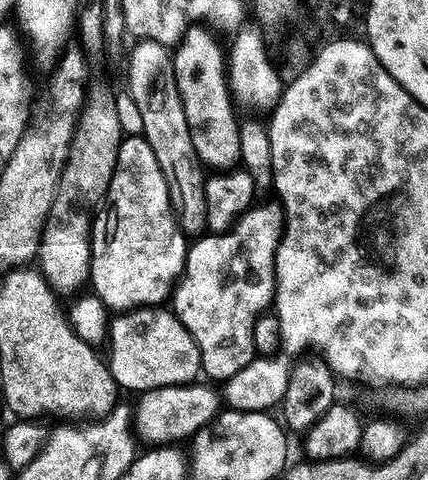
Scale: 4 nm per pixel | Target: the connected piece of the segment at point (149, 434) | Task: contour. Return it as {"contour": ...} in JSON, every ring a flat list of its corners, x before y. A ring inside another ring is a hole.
{"contour":[[192,382,190,384,175,384,171,388,154,388,148,392,142,393,138,397,139,400,133,404,133,432,140,441,143,440,147,446,171,446,177,441,186,441,188,438,194,437,199,429,211,423,215,419,217,413,221,408,221,396,218,391,215,392,206,383,199,384,200,382]]}

